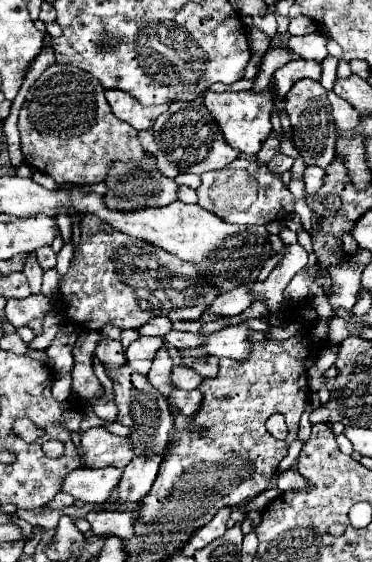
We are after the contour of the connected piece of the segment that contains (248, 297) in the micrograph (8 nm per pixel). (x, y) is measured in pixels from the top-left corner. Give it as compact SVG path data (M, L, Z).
M244 285L244 287L232 289L232 291L224 293L222 297L218 297L218 301L214 301L214 307L206 313L218 313L218 315L232 317L232 315L238 315L244 309L248 309L252 305L252 301L254 301L254 297L248 291L248 287Z

